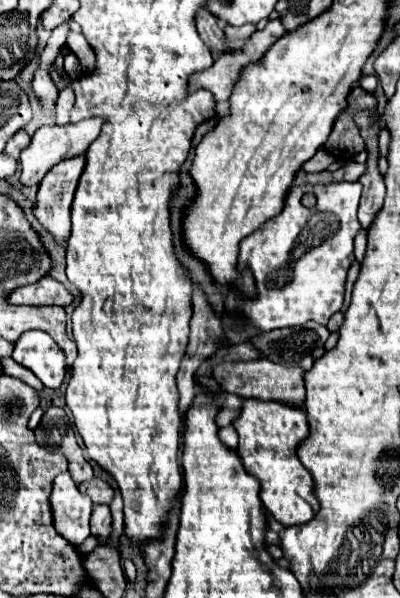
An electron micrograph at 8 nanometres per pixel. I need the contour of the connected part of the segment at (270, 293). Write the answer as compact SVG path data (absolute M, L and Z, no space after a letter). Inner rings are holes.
M327 183L327 185L299 185L293 187L285 199L285 209L281 215L269 219L257 231L247 235L241 241L239 267L251 269L257 283L257 299L241 299L237 291L229 291L225 297L225 309L255 323L261 331L283 329L283 327L303 327L307 321L315 321L319 325L327 325L329 317L335 315L343 305L345 277L355 261L353 255L353 239L361 231L361 223L357 219L357 207L361 199L361 183ZM303 195L315 195L315 207L305 207L301 203Z

